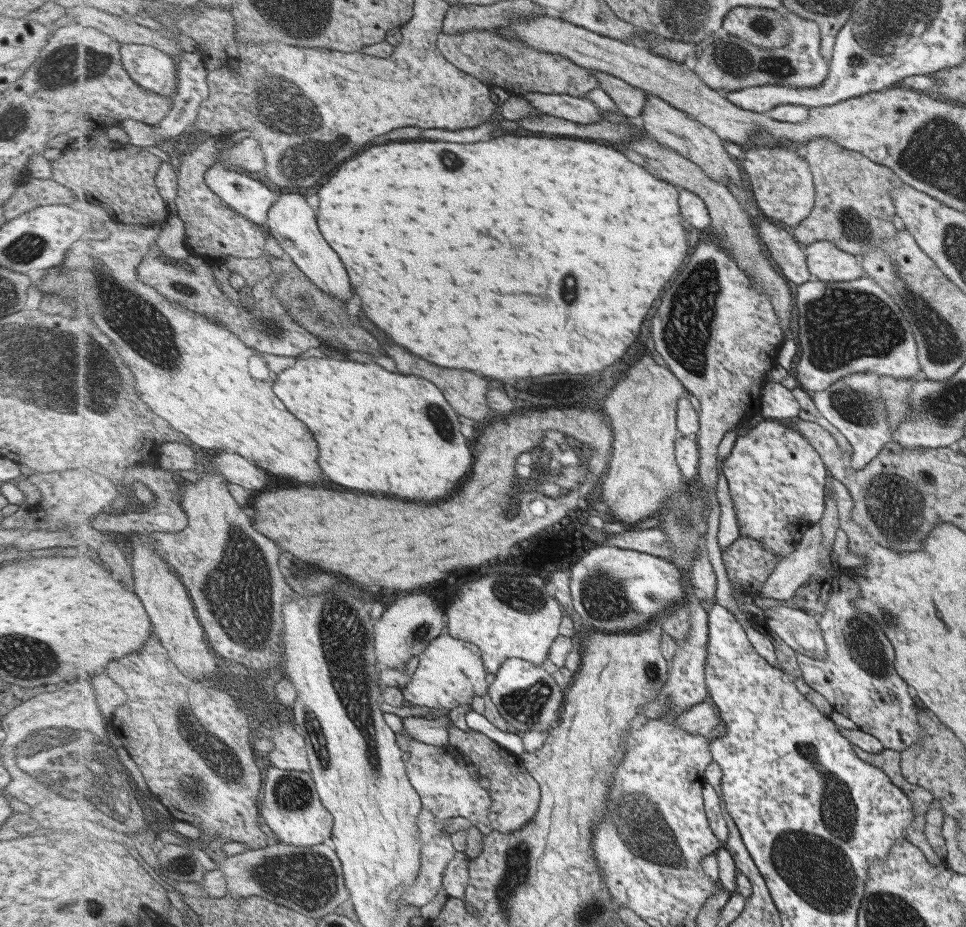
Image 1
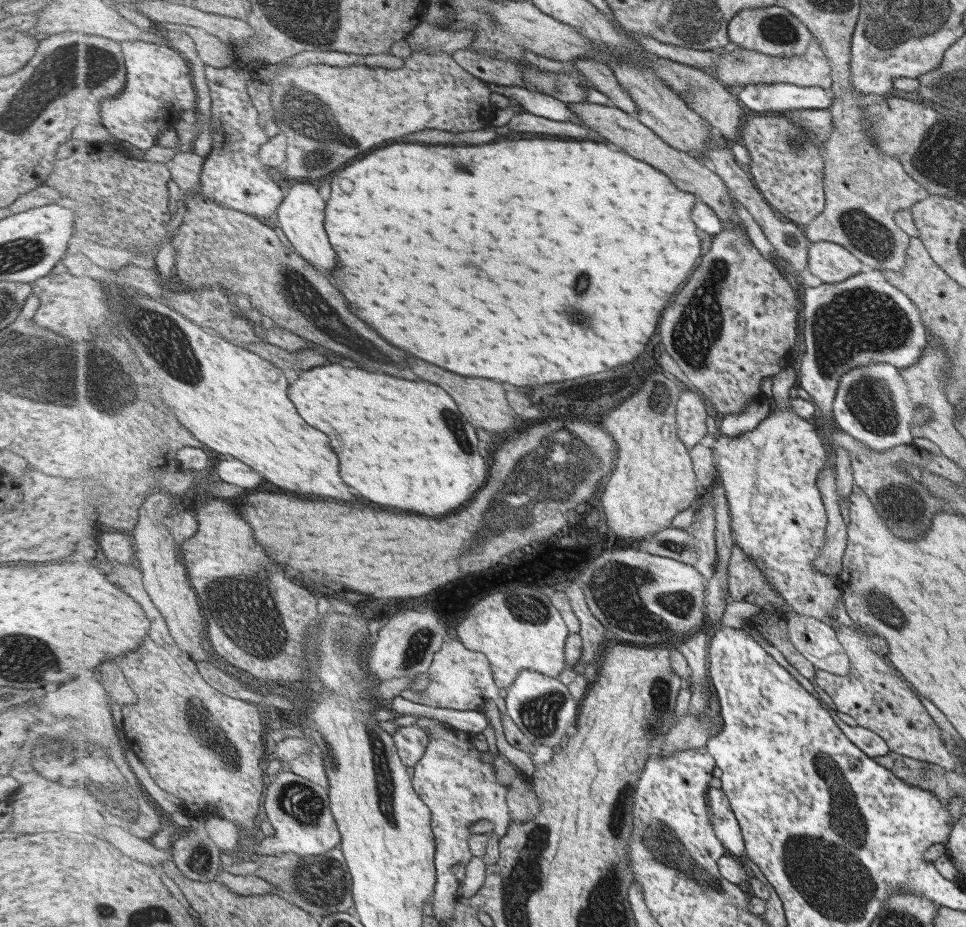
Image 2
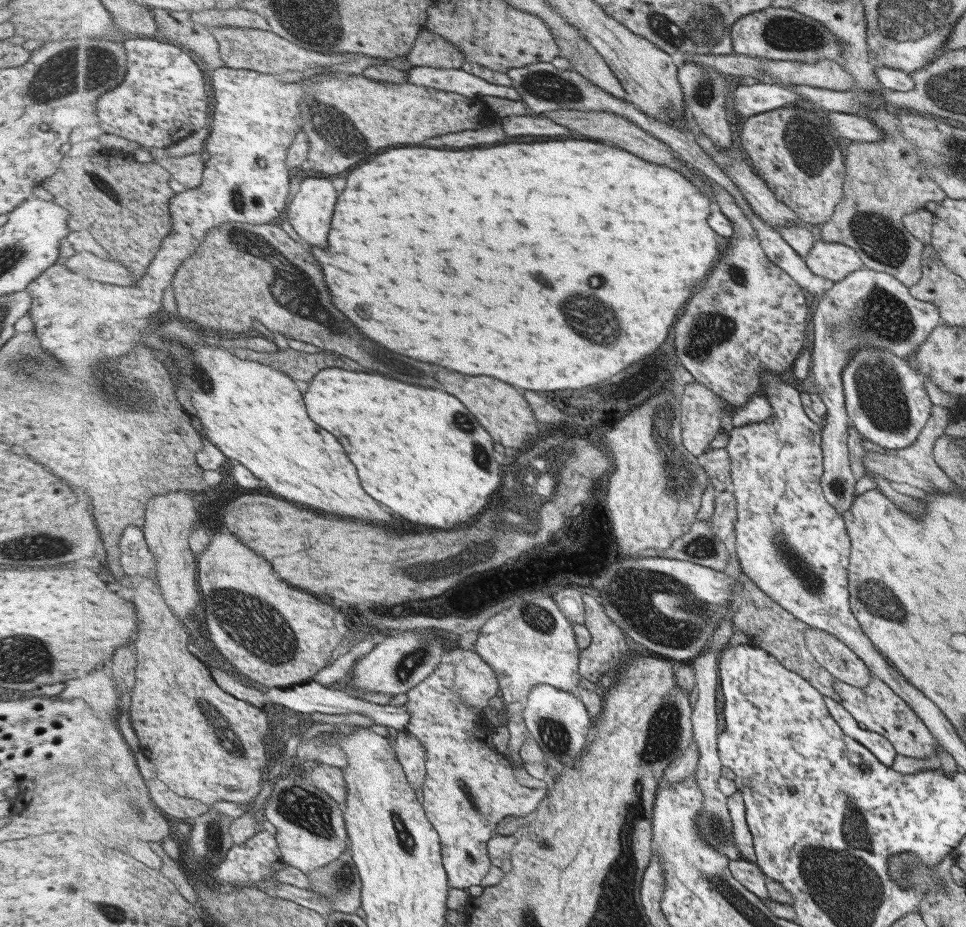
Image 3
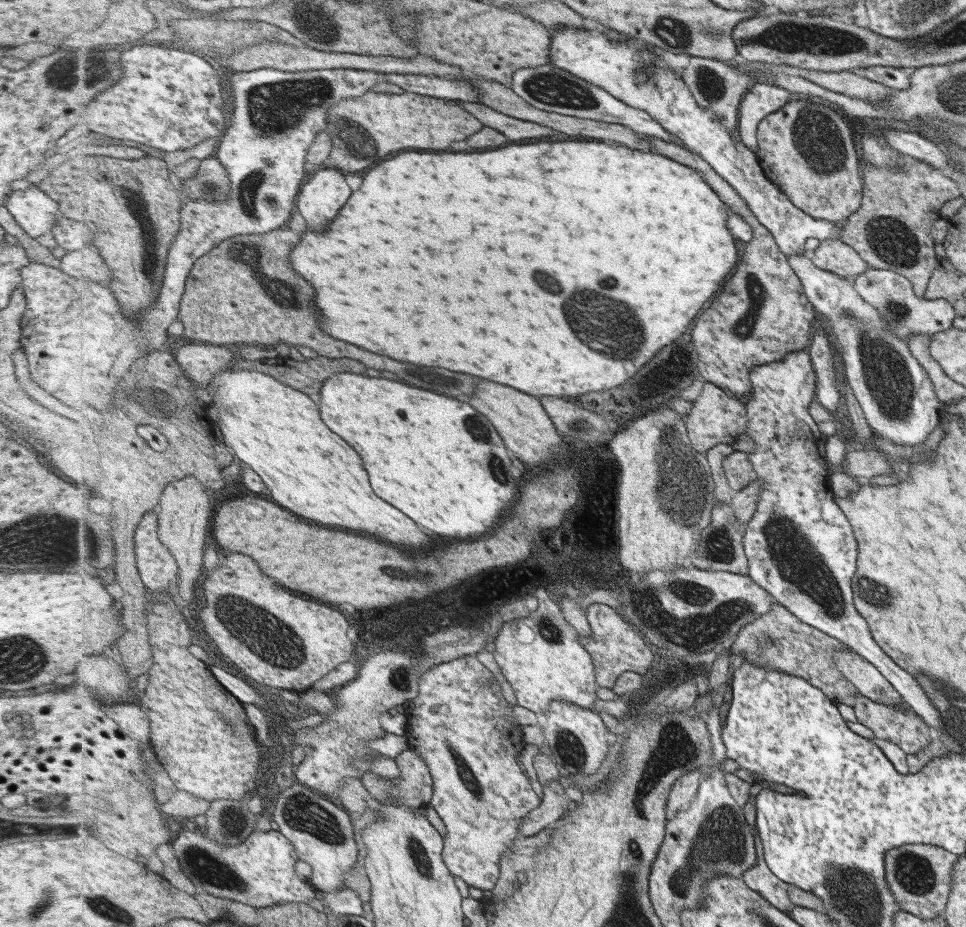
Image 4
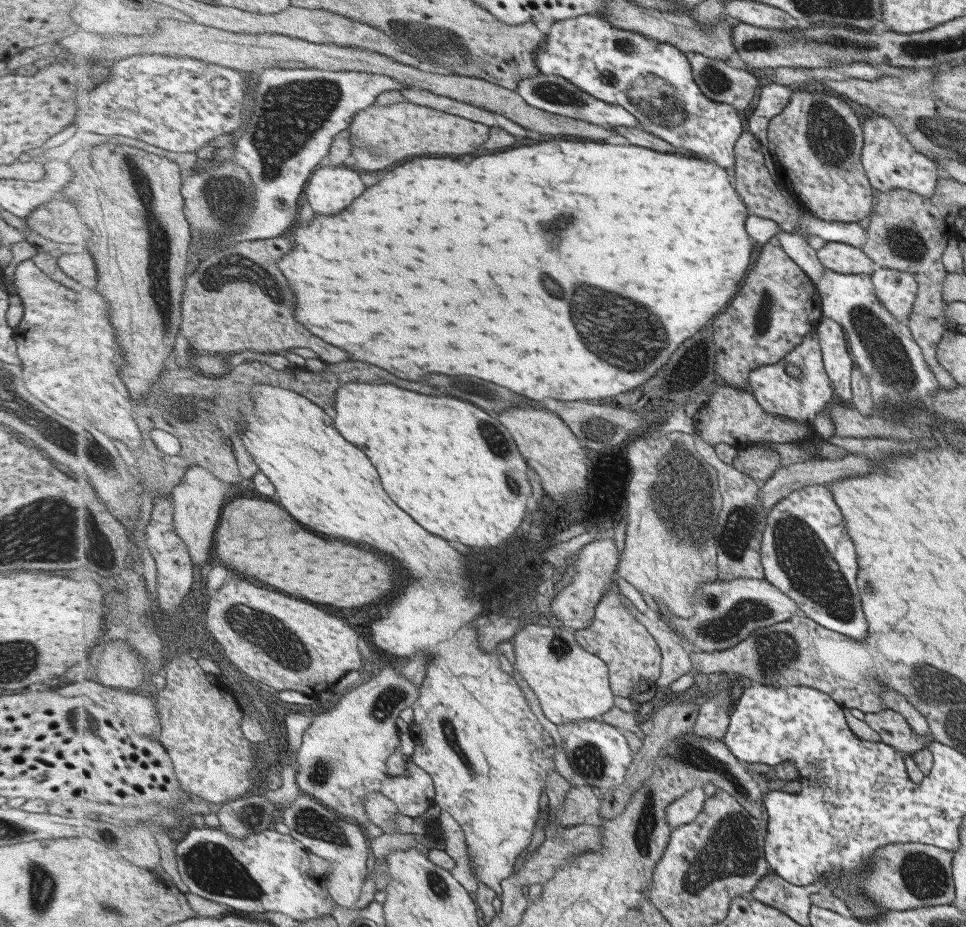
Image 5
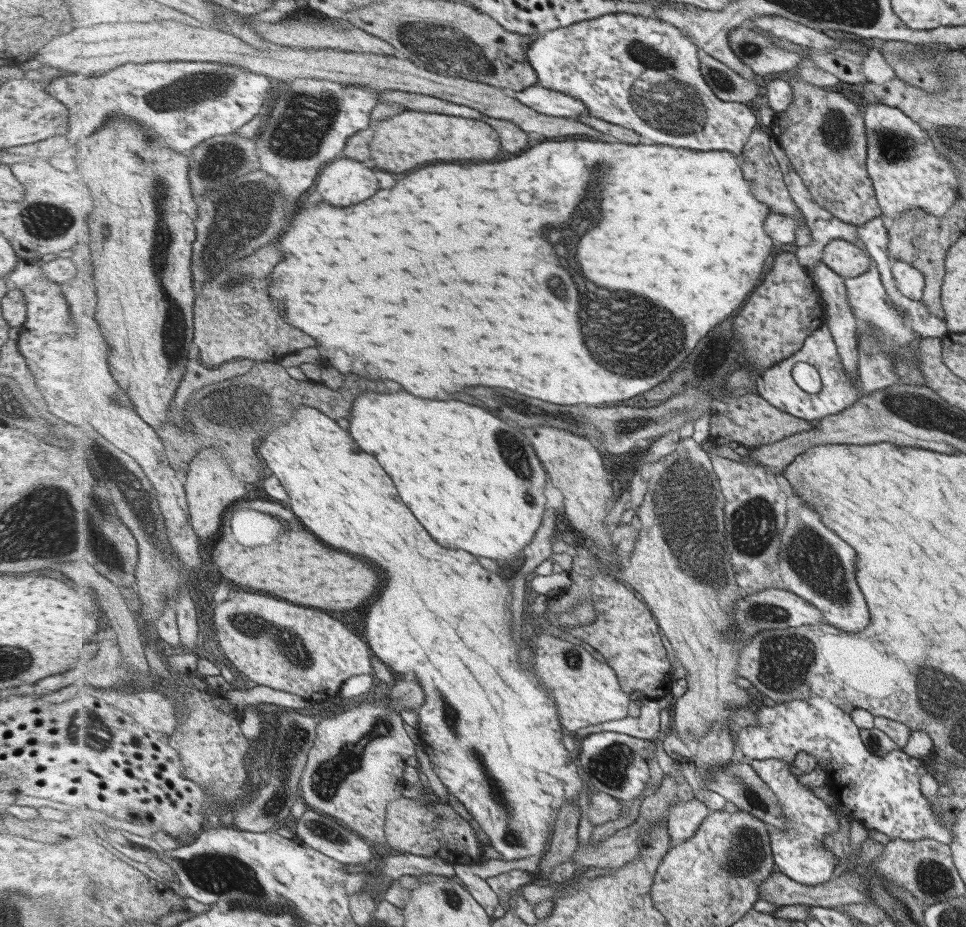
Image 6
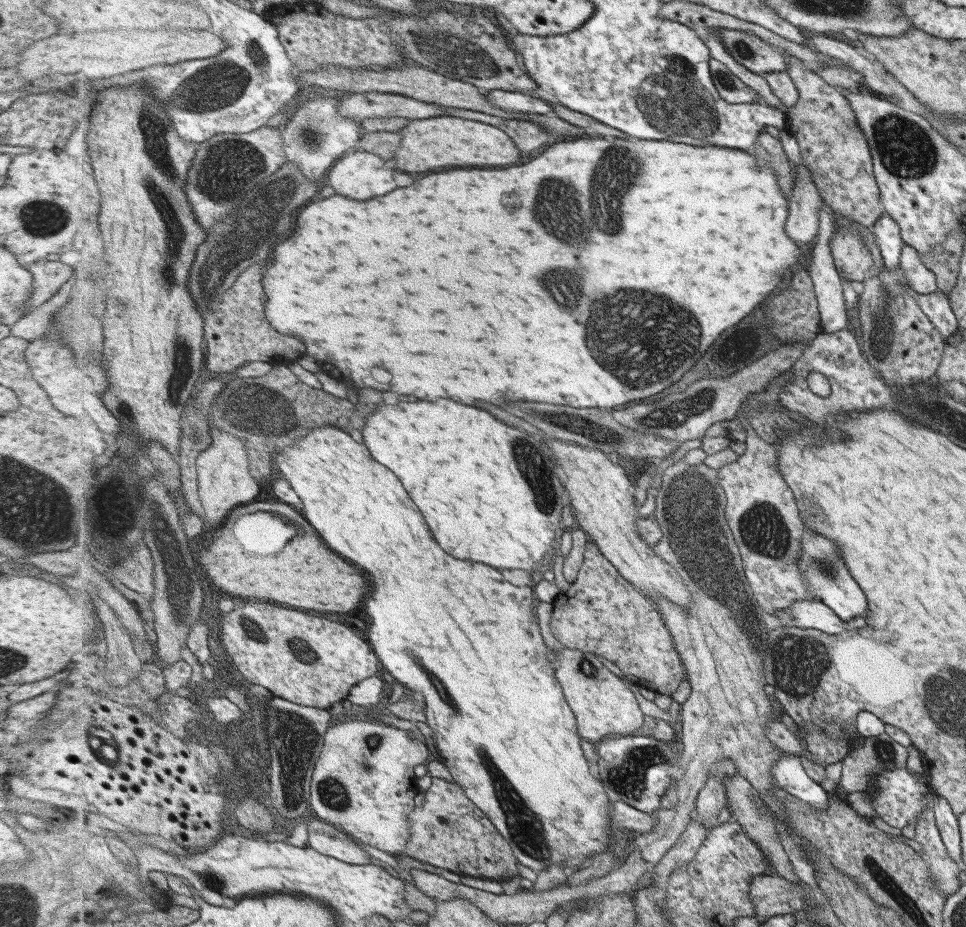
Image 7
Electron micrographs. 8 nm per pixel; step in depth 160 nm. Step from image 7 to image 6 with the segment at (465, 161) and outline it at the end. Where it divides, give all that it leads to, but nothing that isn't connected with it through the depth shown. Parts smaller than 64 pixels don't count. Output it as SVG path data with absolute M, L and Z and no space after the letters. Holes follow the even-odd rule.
M405 109L385 121L373 122L375 130L372 142L372 159L376 168L389 172L407 172L429 162L453 162L453 160L495 160L501 156L499 134L481 120L457 118L447 114L427 114L419 110Z

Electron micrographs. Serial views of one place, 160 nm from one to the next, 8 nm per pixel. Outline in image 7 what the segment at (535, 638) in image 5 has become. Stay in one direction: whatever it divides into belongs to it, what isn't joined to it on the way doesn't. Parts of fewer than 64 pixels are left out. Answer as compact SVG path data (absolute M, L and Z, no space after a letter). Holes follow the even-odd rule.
M563 648L557 652L557 664L557 680L560 680L566 701L575 713L582 737L595 744L611 734L637 735L644 728L645 714L639 708L637 696L617 674L599 662L595 654Z

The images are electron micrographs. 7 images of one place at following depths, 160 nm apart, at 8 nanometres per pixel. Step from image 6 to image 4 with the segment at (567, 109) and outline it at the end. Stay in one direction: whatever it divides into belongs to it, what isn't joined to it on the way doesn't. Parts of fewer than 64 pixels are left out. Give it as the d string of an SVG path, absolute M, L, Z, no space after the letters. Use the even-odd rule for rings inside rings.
M552 63L537 68L518 70L514 74L511 87L521 98L524 98L539 110L565 116L605 121L611 124L624 124L645 136L660 138L684 146L681 138L677 138L668 130L665 130L665 127L659 124L648 112L625 104L625 102L619 100L604 88L599 88L596 84L591 84L562 68L557 68Z

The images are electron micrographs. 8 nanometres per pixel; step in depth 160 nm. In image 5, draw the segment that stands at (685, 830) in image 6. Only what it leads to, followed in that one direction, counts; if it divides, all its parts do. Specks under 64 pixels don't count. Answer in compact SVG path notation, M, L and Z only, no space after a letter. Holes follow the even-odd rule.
M695 786L695 789L670 804L666 810L670 827L675 829L684 824L691 824L703 810L707 798L703 789L700 786Z

